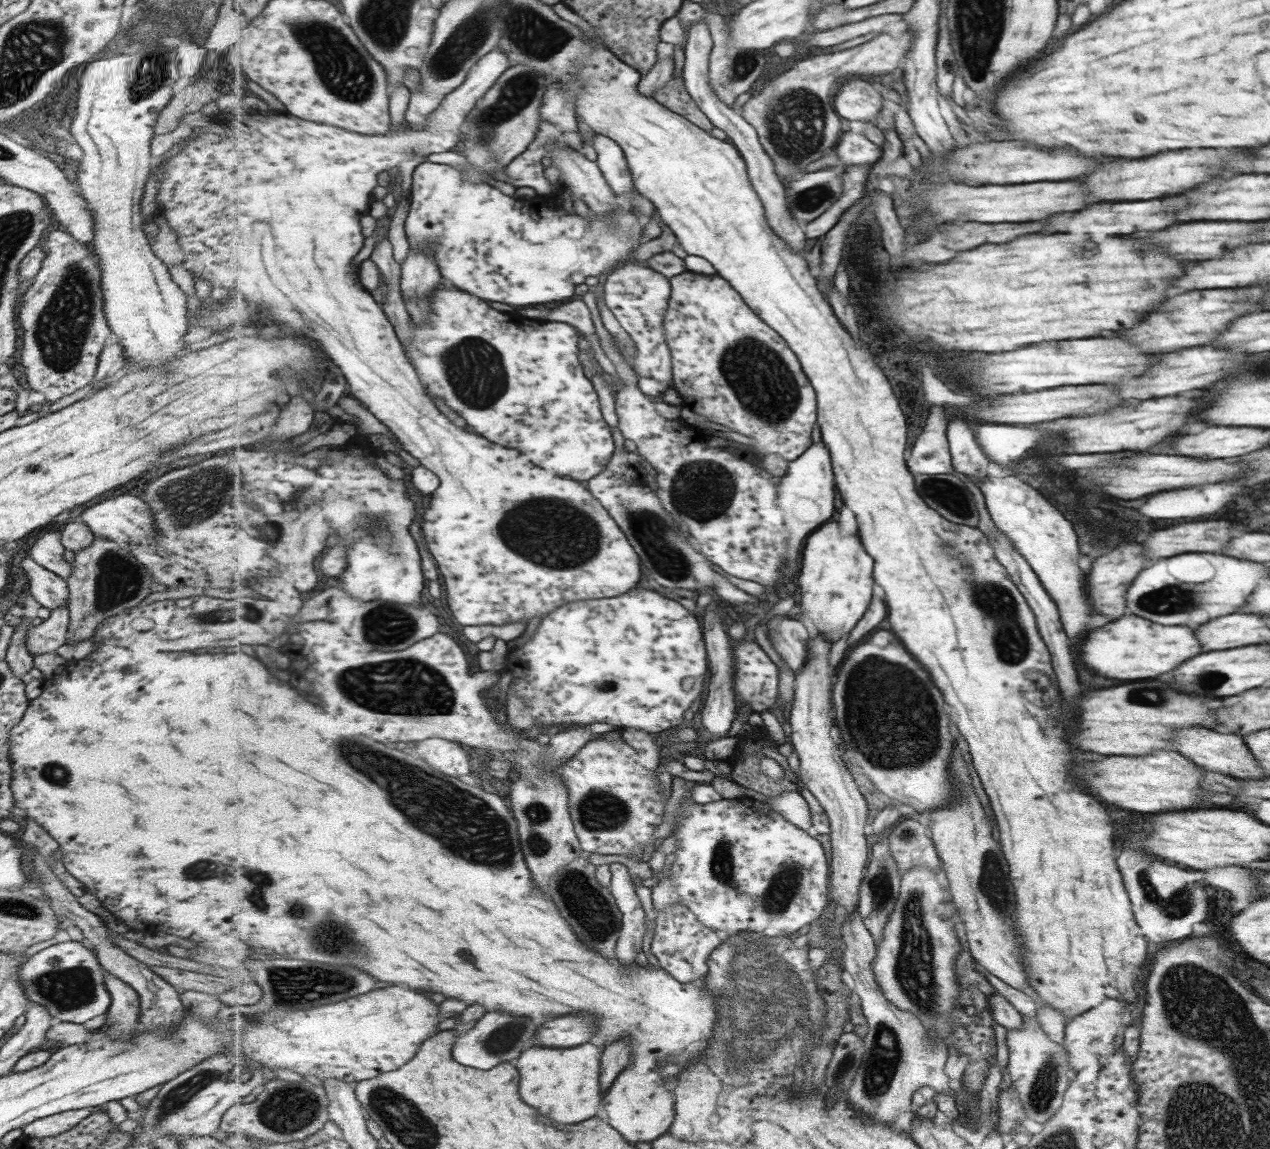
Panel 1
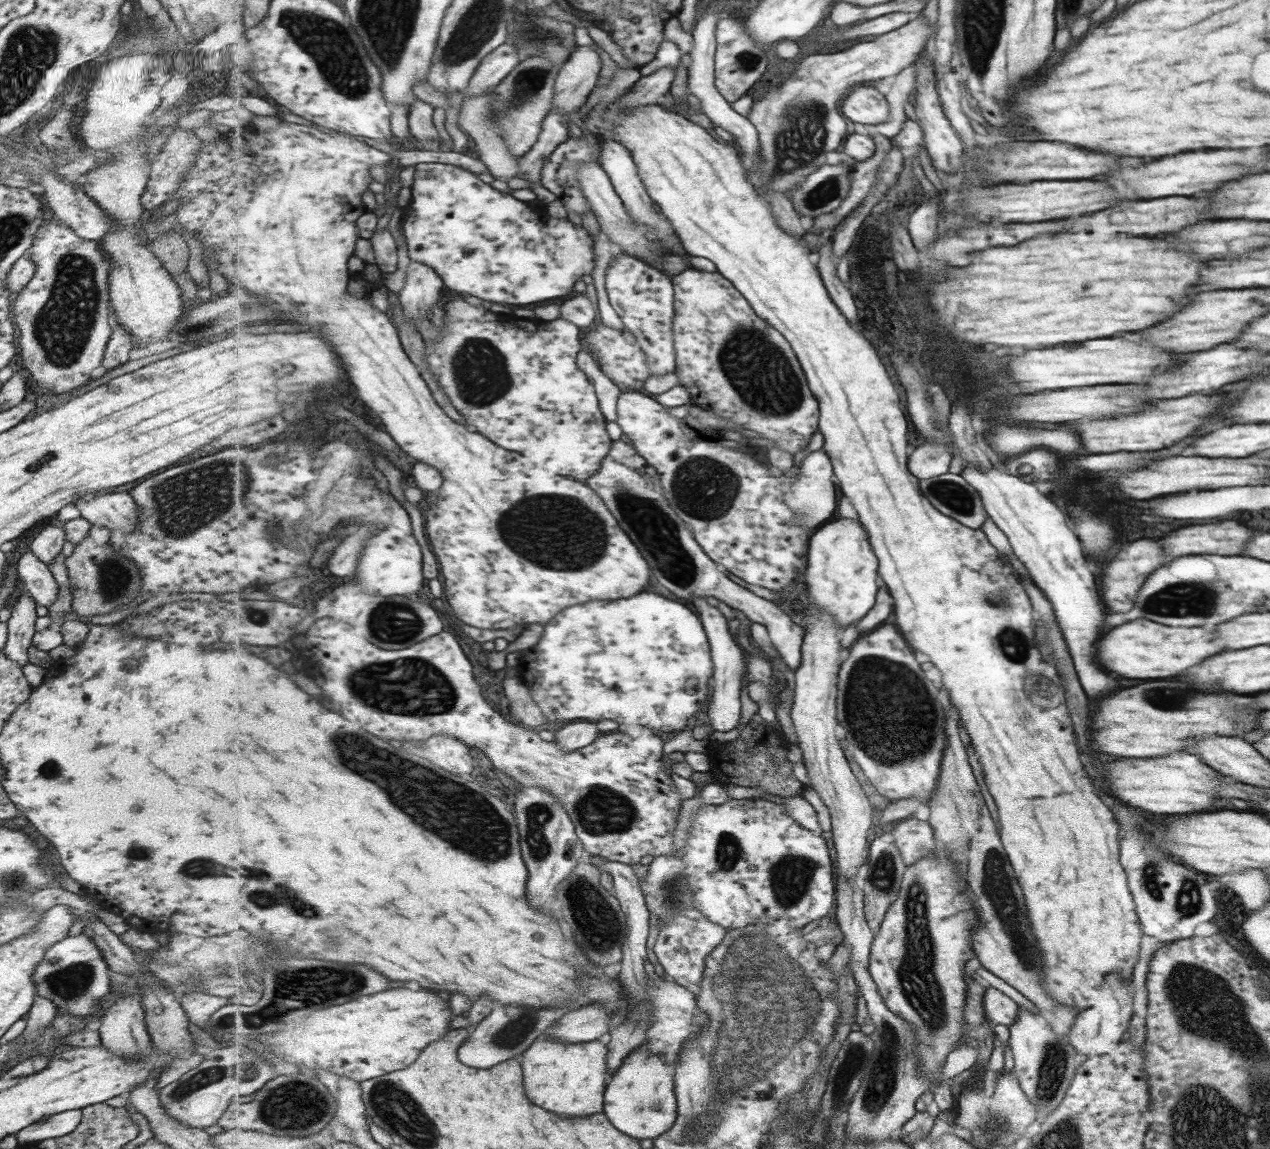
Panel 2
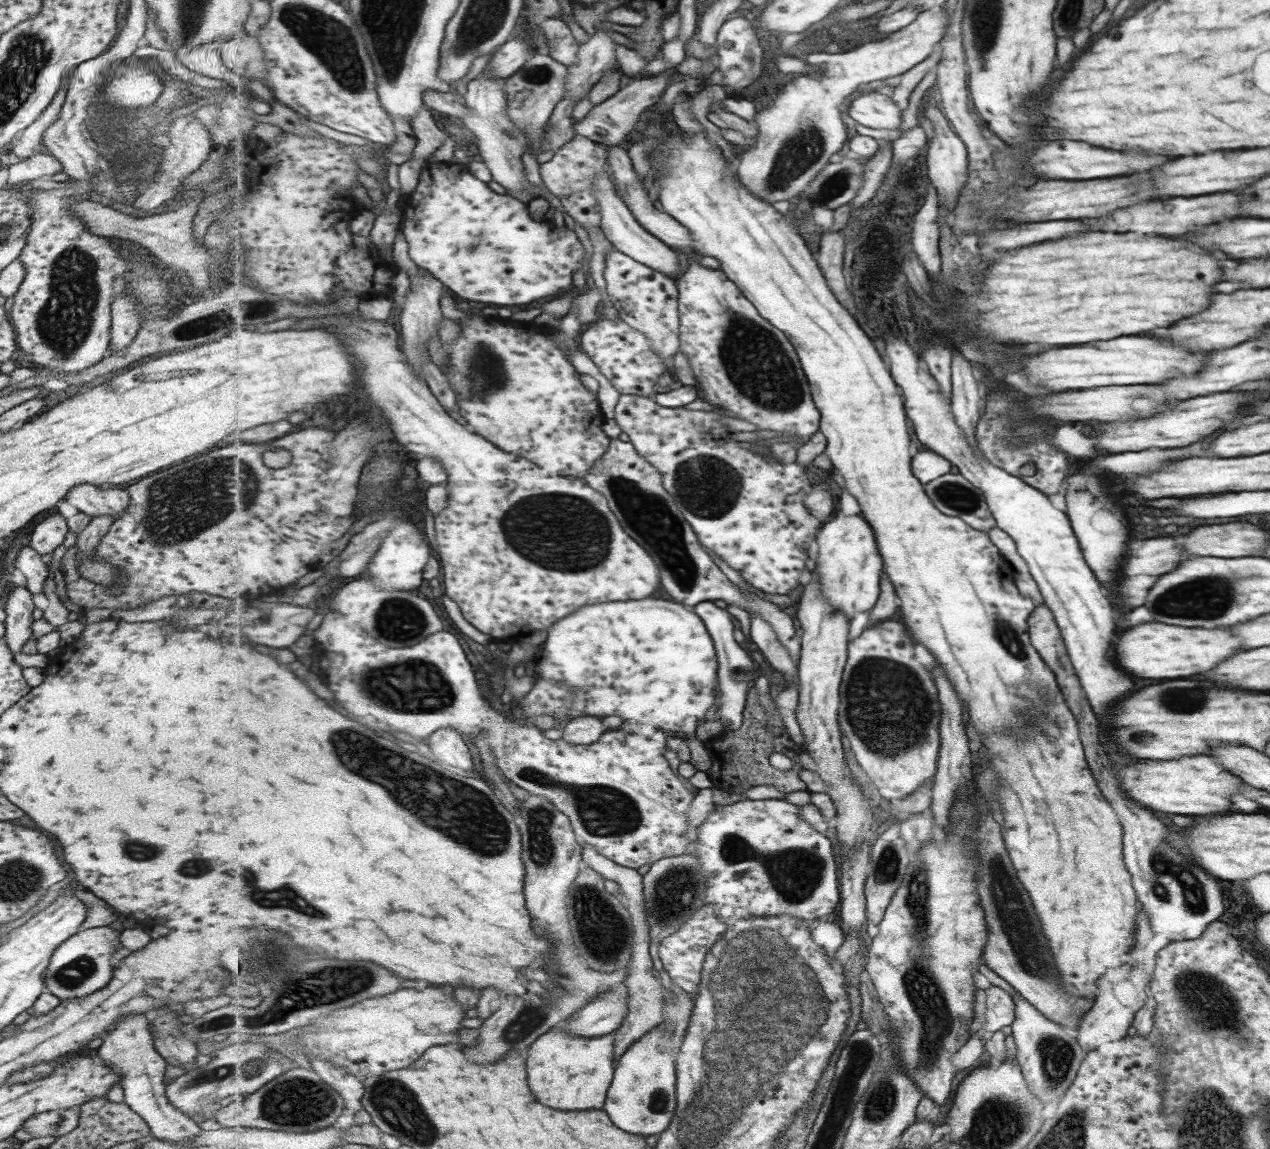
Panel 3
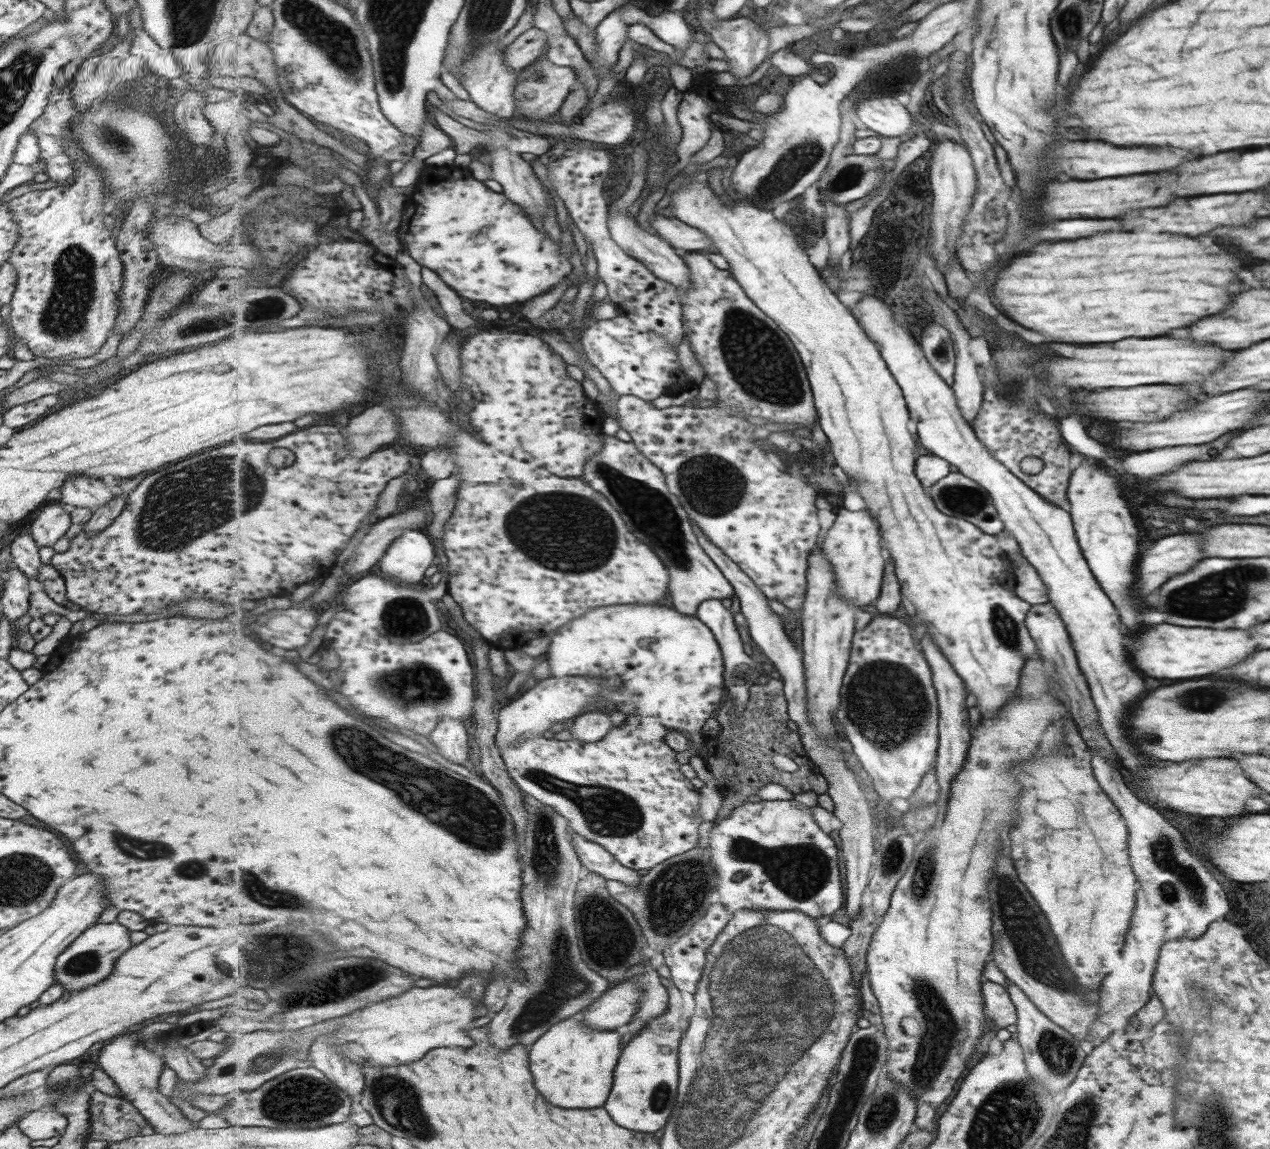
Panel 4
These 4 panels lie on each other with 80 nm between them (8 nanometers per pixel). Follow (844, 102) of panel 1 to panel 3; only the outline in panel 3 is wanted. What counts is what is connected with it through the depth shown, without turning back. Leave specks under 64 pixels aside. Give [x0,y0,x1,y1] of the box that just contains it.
[849,92,901,130]

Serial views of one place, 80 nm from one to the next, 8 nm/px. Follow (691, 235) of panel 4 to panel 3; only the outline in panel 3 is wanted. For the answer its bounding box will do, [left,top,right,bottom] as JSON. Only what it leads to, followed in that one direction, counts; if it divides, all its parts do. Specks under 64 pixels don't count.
[607,147,693,248]

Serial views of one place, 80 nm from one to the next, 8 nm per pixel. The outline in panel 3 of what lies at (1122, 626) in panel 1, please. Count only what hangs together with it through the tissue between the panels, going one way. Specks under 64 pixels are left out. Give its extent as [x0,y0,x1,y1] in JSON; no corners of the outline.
[1117,622,1241,678]

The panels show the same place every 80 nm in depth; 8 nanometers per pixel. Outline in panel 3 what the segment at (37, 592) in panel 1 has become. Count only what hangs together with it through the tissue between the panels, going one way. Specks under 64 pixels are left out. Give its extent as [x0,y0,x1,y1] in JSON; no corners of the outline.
[14,546,49,594]

